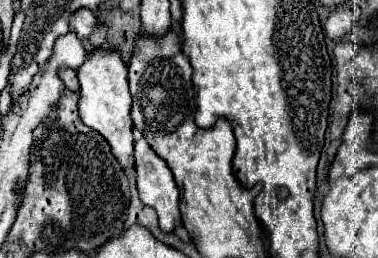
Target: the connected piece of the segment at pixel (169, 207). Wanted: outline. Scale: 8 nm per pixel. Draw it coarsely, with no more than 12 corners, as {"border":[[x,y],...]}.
{"border":[[135,141],[139,199],[161,231],[181,223],[179,189],[167,163]]}

